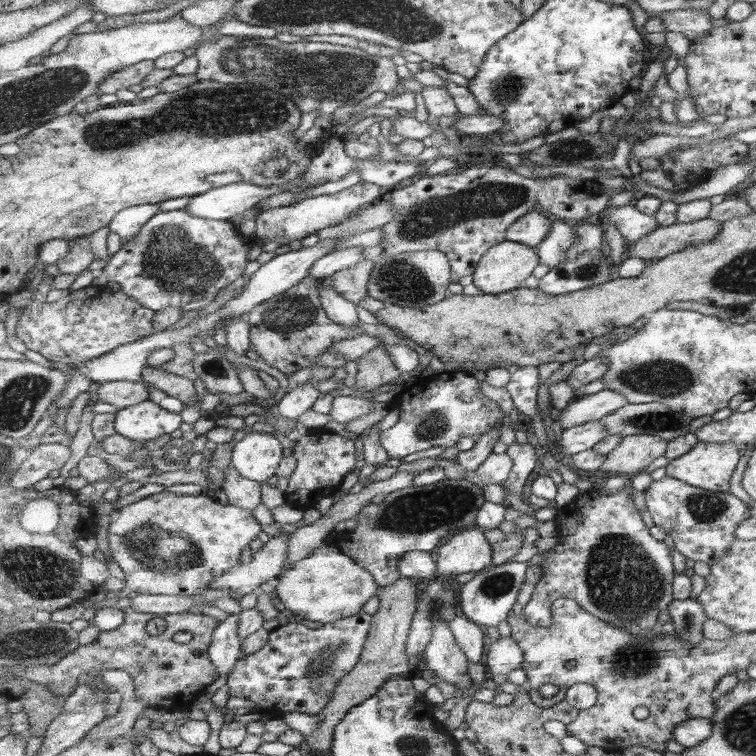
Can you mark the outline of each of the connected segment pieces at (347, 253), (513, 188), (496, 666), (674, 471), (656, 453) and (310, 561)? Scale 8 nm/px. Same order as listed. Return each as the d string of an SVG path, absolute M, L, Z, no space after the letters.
M350 247L326 254L317 262L314 262L314 265L310 268L310 276L315 280L324 280L340 270L354 267L365 259L361 255L361 249L363 247Z
M498 161L495 162L493 167L479 167L479 166L470 166L463 171L457 171L454 174L438 174L438 175L429 175L423 176L420 175L419 178L414 179L412 184L407 187L403 187L402 189L392 189L387 193L387 199L390 204L392 204L392 208L394 208L395 216L394 218L387 223L384 227L384 239L380 242L380 246L383 248L381 252L381 257L383 256L395 256L397 253L404 252L419 252L425 250L440 250L445 254L448 254L450 258L450 262L452 264L452 271L456 274L456 276L463 278L463 276L467 276L467 274L473 275L476 269L476 266L480 264L480 260L488 253L489 249L492 249L493 246L497 246L501 244L501 242L505 242L508 237L508 230L513 227L515 222L518 222L521 217L524 216L525 213L529 213L530 210L534 208L539 208L544 215L549 216L555 220L561 220L569 223L576 222L585 222L588 219L593 219L596 216L600 216L603 214L603 211L609 207L608 201L611 200L611 196L613 196L613 192L609 190L605 190L601 184L596 181L596 179L572 179L566 176L551 176L547 178L540 179L531 179L525 178L525 176L521 176L521 174L517 174L514 172L509 166L504 165Z
M512 636L499 637L493 641L485 656L490 672L494 674L511 674L513 670L522 668L524 663L524 650Z
M699 441L688 453L672 460L666 466L666 475L688 483L690 486L711 490L711 492L731 494L729 491L731 476L743 458L741 453L735 443L713 444Z
M634 434L623 438L617 449L613 450L605 465L601 467L603 472L617 472L625 475L645 472L649 464L653 464L657 458L667 452L669 442L652 434Z
M323 544L308 558L295 562L274 586L279 600L296 619L323 625L358 615L373 596L378 596L381 588L371 572L333 544Z

